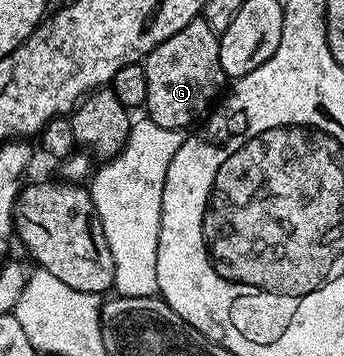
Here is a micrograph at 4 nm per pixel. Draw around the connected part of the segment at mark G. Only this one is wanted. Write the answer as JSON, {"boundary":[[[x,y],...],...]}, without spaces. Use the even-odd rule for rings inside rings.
{"boundary":[[[202,16],[186,23],[186,27],[170,35],[170,39],[158,43],[158,47],[148,53],[142,64],[146,71],[144,105],[148,109],[147,120],[167,129],[187,130],[195,126],[213,108],[214,102],[221,96],[220,84],[226,81],[222,71],[219,36]]]}

